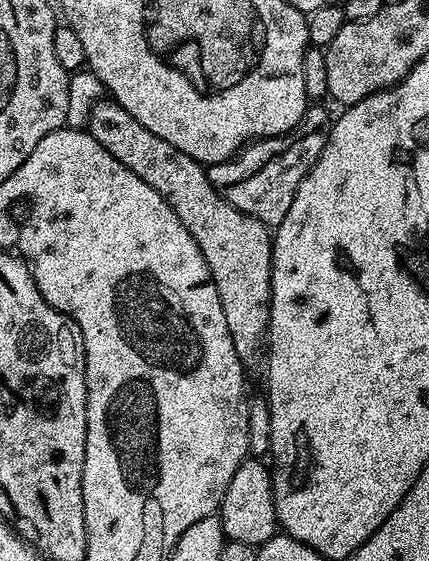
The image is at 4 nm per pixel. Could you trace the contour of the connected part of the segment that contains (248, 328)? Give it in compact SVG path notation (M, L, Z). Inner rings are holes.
M105 97L97 101L94 109L91 110L86 129L94 137L94 141L98 141L98 145L102 145L106 153L110 153L110 157L122 161L122 165L126 165L130 173L142 177L142 181L146 181L150 189L160 194L166 201L166 205L170 205L170 209L178 213L178 221L182 221L182 225L190 229L190 237L198 241L198 249L202 249L202 257L206 257L206 265L210 269L212 280L222 301L226 329L230 329L230 337L234 341L234 349L241 363L248 369L258 366L259 363L261 366L266 355L268 318L272 308L270 300L272 297L273 232L262 221L242 213L234 205L230 205L230 201L226 201L219 195L214 185L210 185L205 164L194 161L189 155L182 153L182 149L174 149L174 145L162 141L162 137L154 137L154 133L150 133L146 125L134 121L134 117L130 117L130 113L126 113L126 109L122 109L122 105L118 105L111 98Z

